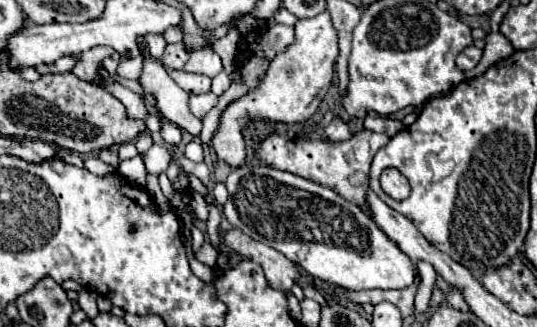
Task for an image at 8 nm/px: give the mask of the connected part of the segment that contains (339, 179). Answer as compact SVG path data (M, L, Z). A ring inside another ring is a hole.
M361 130L345 142L329 142L329 140L293 142L293 140L283 138L281 134L271 134L267 140L259 144L259 158L277 170L287 170L291 174L297 174L307 180L319 182L327 188L333 188L343 198L361 206L363 212L371 214L365 204L365 194L369 188L369 166L377 150L383 148L387 142L389 142L389 136L377 134L371 130Z

